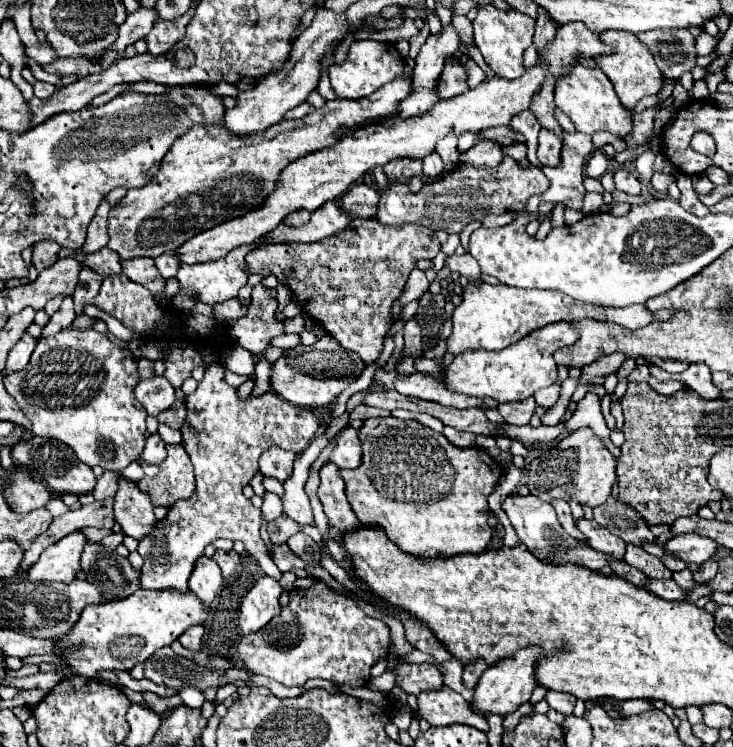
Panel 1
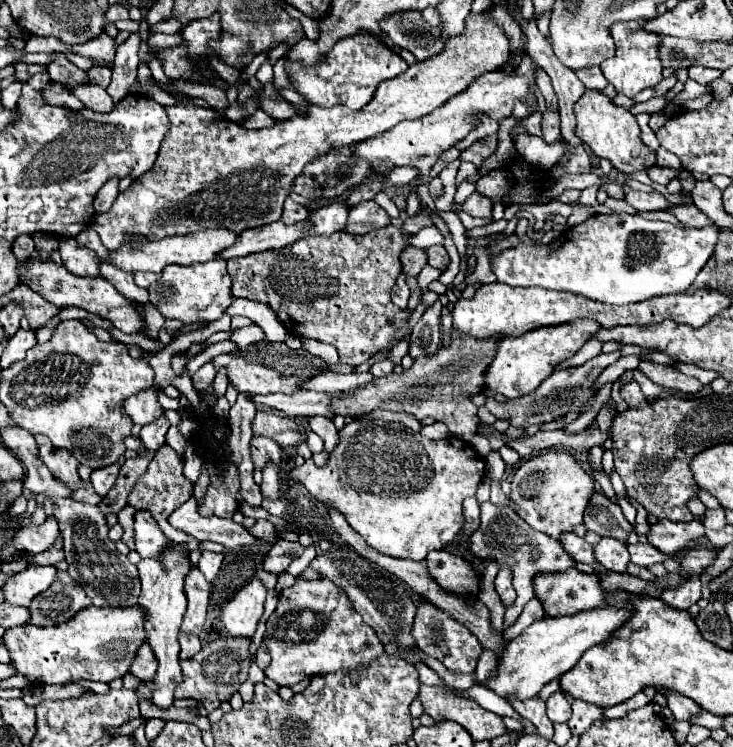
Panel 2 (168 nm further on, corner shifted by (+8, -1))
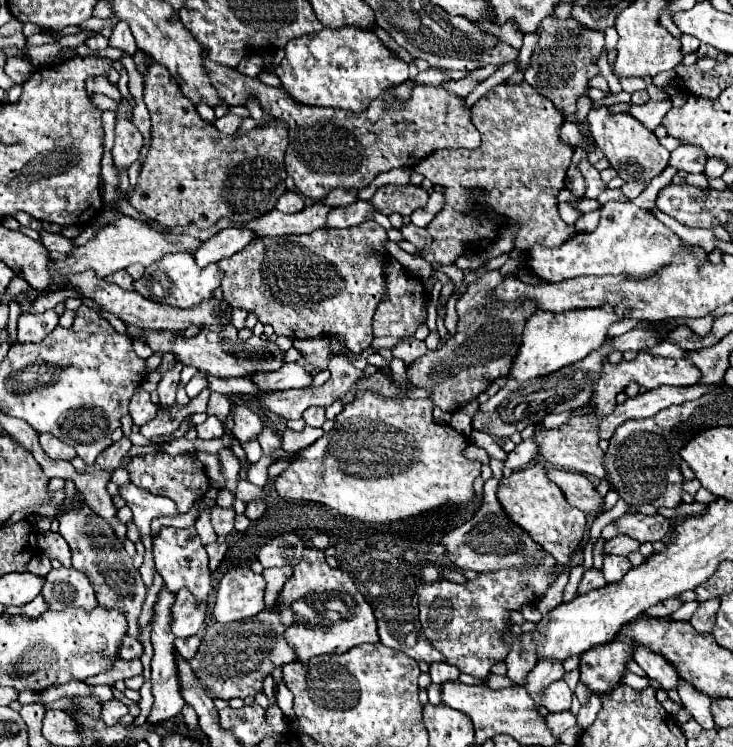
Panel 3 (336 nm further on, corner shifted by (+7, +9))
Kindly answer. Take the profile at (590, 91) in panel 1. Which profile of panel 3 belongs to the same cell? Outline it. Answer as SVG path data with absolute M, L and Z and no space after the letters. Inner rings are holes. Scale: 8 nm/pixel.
M609 106L591 108L587 114L587 130L589 130L593 142L597 144L597 148L609 160L611 168L615 168L617 174L625 182L637 180L637 182L649 184L651 178L661 174L661 170L667 166L669 152L659 144L657 136L649 128L643 128L643 124L627 112L613 114L609 110Z

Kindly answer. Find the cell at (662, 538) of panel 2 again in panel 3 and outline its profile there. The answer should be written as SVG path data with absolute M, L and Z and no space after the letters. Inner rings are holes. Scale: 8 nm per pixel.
M623 514L619 520L615 520L615 526L619 528L621 534L627 534L639 542L657 542L669 532L671 520L665 518L663 514L653 516Z

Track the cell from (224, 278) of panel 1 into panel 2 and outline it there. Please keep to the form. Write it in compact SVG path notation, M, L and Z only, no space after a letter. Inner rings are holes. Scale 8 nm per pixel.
M210 260L194 266L166 266L158 278L158 282L148 286L150 302L160 310L164 318L176 318L184 324L196 322L214 322L224 310L232 304L230 296L230 276L226 272L224 260Z

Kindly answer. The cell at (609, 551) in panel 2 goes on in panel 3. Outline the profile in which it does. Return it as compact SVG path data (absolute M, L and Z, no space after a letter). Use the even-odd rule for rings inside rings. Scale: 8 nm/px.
M609 554L609 556L605 556L605 560L603 560L603 574L605 574L605 580L607 580L609 584L611 584L611 582L619 582L629 570L631 570L629 558Z

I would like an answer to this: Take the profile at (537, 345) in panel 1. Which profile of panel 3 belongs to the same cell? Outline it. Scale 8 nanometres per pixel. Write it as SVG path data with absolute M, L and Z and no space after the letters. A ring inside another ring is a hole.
M611 306L571 310L571 312L563 312L563 314L553 314L553 312L531 314L525 322L521 346L511 362L509 376L513 380L517 380L519 384L525 384L537 376L551 374L563 366L583 360L589 352L593 352L595 348L599 348L599 344L603 344L603 340L607 338L609 324L613 324L617 320L619 318L615 316Z

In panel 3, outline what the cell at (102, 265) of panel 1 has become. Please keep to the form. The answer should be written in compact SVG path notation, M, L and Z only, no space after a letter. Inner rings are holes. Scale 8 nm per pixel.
M41 232L41 242L45 244L45 248L49 250L49 254L51 254L53 260L67 260L67 256L75 250L73 238L67 238L63 234Z

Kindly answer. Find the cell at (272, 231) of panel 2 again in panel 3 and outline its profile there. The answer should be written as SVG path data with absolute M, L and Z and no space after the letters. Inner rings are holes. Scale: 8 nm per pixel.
M225 228L211 236L207 244L201 244L199 252L195 252L195 260L199 266L219 262L245 248L251 240L255 240L255 232L249 228Z

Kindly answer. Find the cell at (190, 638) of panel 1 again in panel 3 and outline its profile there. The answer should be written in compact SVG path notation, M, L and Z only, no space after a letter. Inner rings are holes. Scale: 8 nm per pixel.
M189 636L189 638L177 638L175 640L175 648L177 648L177 652L185 658L185 660L189 660L191 656L195 656L195 652L197 652L197 648L199 648L199 636Z

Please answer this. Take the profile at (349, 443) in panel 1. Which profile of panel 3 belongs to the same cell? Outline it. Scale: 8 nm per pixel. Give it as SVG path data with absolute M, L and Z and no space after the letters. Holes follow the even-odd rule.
M307 408L303 412L303 420L307 422L307 426L323 426L325 424L325 408Z

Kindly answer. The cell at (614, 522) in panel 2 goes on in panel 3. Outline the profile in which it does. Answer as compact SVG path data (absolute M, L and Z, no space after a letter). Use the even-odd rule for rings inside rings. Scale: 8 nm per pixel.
M549 466L549 476L555 484L563 486L563 492L567 496L567 502L571 502L571 506L583 510L585 514L591 516L599 516L603 506L605 506L605 498L599 494L599 490L591 484L591 480L581 474L581 472L571 472L571 470L561 470L555 466Z

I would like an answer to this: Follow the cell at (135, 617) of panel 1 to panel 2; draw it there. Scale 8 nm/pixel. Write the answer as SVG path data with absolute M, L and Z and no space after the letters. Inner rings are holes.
M88 606L58 626L34 626L24 624L16 628L8 628L2 636L6 650L10 652L10 664L16 668L16 674L22 674L30 680L30 684L64 684L64 682L78 682L78 680L94 680L110 684L116 678L122 678L142 642L146 642L144 632L144 610L140 606L134 608L96 608Z

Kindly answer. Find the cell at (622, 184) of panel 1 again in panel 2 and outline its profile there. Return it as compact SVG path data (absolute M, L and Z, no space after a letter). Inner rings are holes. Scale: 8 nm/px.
M624 188L624 192L626 192L626 202L630 206L634 206L636 210L642 210L642 212L664 212L664 210L672 208L672 204L660 192L644 194L644 192L634 192L630 188Z

